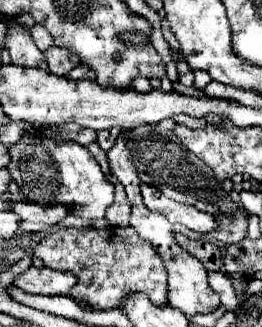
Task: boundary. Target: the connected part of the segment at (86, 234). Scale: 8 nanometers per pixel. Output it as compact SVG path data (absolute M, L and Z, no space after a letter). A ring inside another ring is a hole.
M109 226L103 230L63 228L37 242L33 252L45 266L73 272L77 284L71 288L69 298L85 310L115 310L121 306L125 294L129 296L133 292L143 292L155 306L169 306L163 258L147 240L141 240L131 226ZM79 286L83 286L83 290L79 290Z

